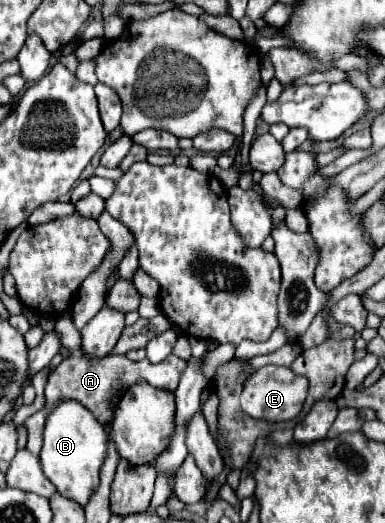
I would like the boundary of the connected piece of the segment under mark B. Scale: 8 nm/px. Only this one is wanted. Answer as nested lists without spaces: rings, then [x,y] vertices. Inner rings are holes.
[[[62,399],[48,413],[44,423],[44,441],[40,451],[42,473],[56,485],[62,497],[86,505],[88,497],[98,485],[100,465],[106,455],[106,429],[104,425],[78,401]]]

